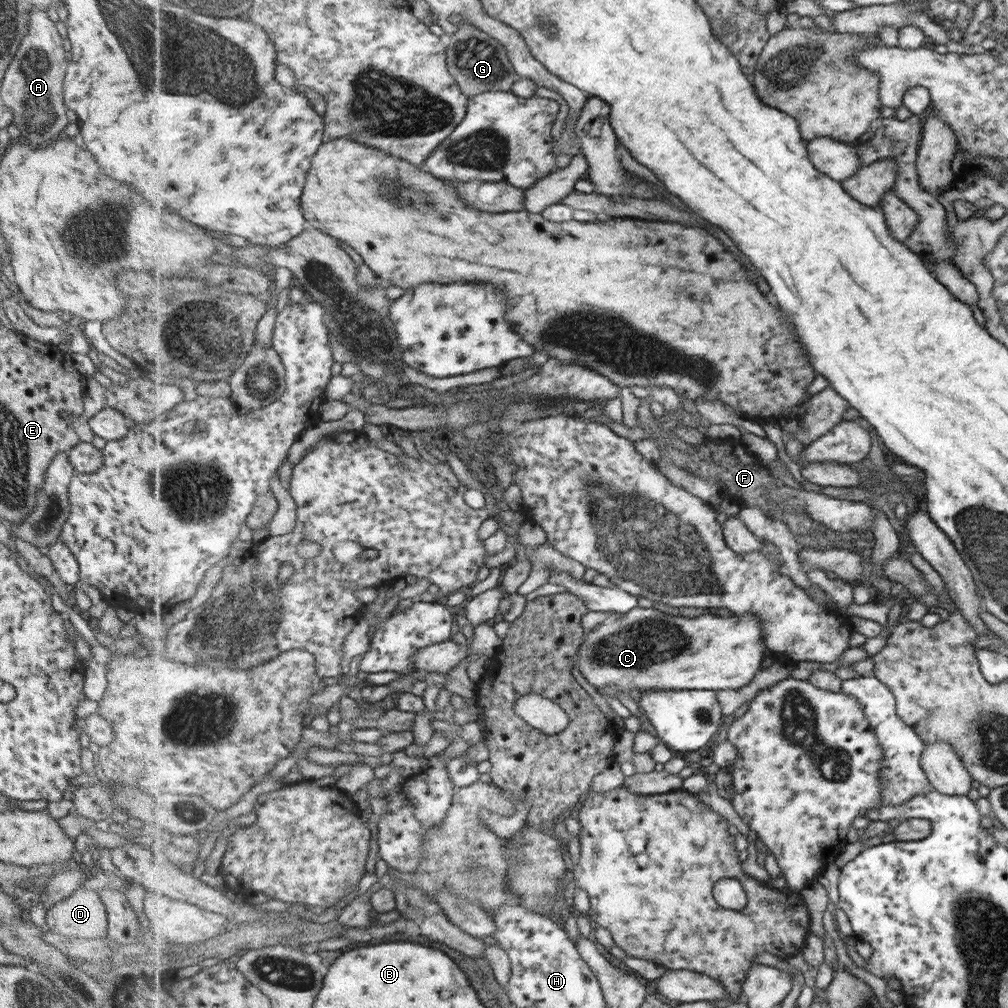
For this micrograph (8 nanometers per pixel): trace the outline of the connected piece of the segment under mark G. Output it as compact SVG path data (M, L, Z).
M456 25L456 31L448 39L447 45L450 73L469 98L479 96L482 91L510 91L521 78L503 44L474 25Z

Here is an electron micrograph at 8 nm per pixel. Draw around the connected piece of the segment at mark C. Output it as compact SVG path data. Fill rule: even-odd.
M637 607L627 616L613 623L603 623L587 633L584 644L580 646L576 665L585 679L598 687L600 692L609 696L626 692L640 700L640 694L651 689L718 691L743 688L751 684L761 670L767 648L762 620L753 613L734 614L727 618L705 613L687 618L685 615L663 614L653 608Z

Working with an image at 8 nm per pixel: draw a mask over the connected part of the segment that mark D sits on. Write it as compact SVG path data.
M79 886L67 898L46 910L50 932L69 938L95 939L106 936L106 912L97 892Z

